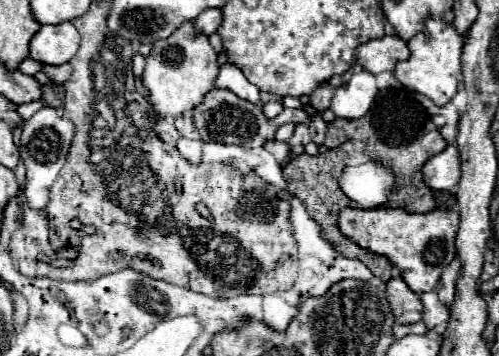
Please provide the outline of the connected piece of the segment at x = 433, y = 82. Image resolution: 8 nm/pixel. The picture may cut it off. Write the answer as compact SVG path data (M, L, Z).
M429 17L425 21L425 31L419 31L409 39L411 57L407 61L399 61L393 73L405 87L427 95L435 105L445 105L457 93L461 83L461 43L463 37L451 23Z

